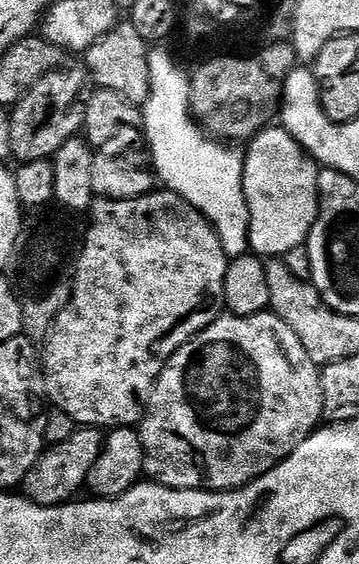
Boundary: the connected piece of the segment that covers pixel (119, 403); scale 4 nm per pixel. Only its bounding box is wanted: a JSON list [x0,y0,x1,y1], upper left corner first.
[42,189,230,429]

